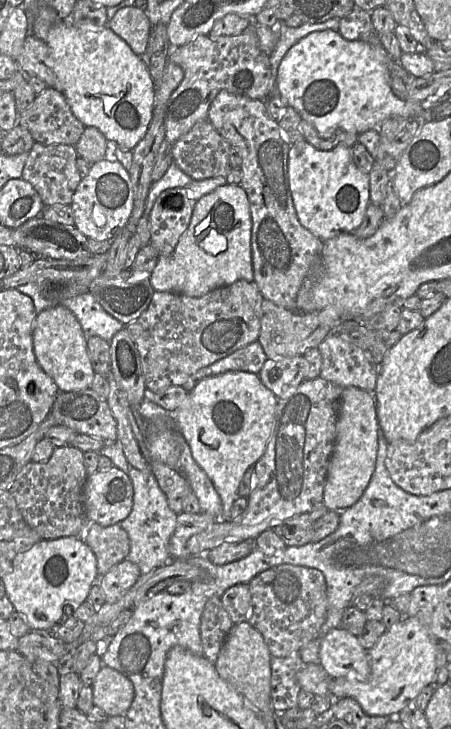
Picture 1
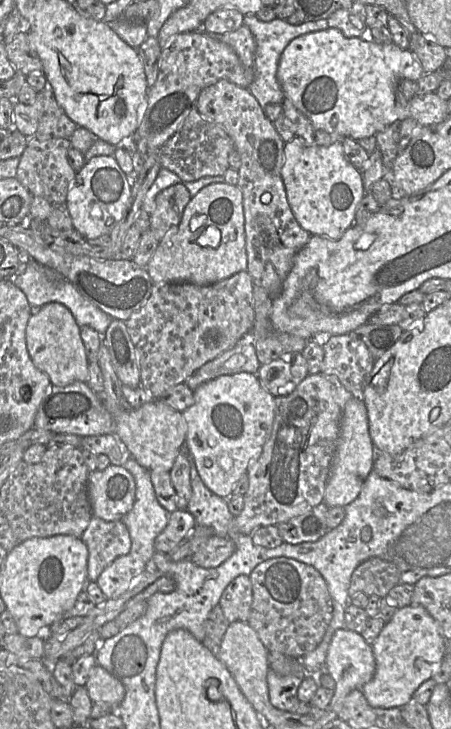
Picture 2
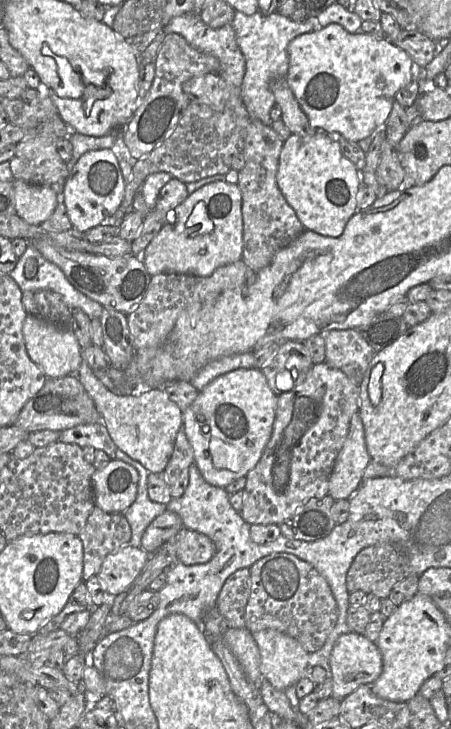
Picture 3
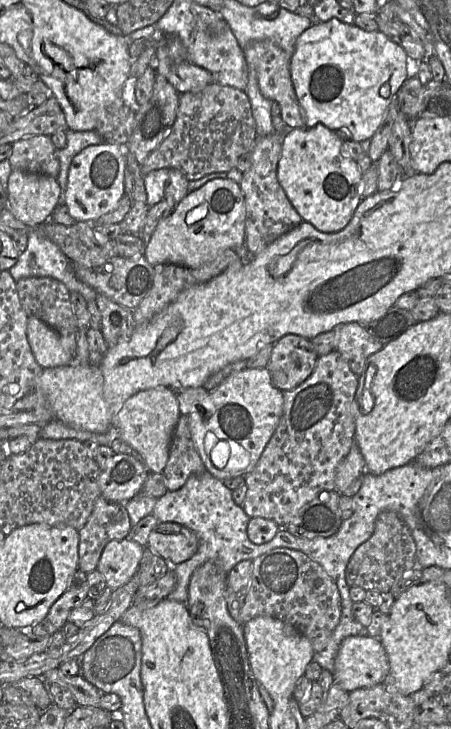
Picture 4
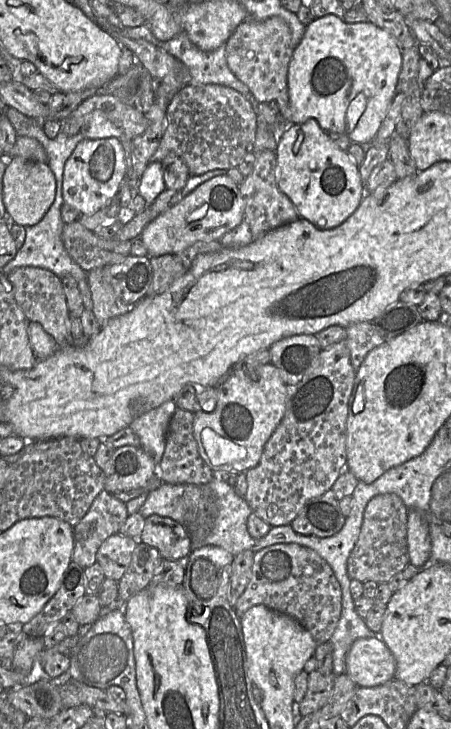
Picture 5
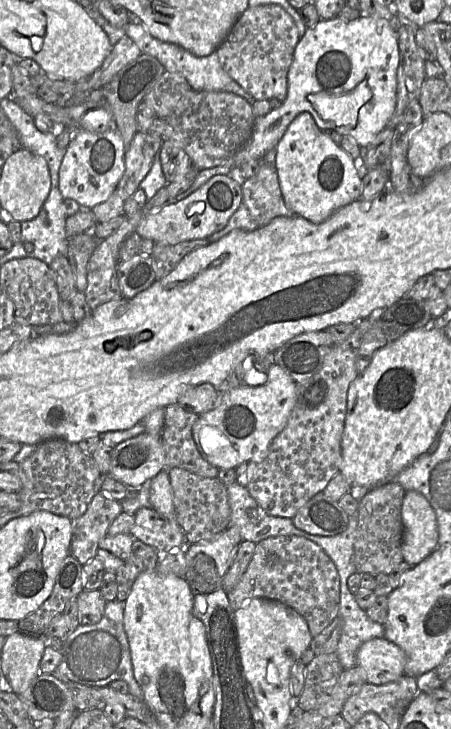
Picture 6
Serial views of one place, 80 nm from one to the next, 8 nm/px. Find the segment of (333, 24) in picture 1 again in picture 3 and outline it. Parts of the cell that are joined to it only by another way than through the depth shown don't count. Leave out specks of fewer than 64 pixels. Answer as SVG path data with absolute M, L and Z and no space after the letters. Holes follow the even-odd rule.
M235 11L230 25L234 29L236 41L246 63L245 76L241 86L244 105L250 119L256 119L262 124L270 126L272 123L270 110L276 103L270 89L270 82L276 77L287 77L289 43L301 34L320 30L322 26L317 17L308 17L305 22L295 22L290 17L280 15L277 11L269 15L263 15L260 11L253 14Z

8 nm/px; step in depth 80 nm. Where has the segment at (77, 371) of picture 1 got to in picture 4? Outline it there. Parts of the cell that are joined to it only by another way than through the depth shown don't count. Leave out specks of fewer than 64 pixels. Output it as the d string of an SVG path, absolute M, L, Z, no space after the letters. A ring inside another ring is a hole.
M27 317L26 335L31 351L42 369L70 365L73 356L62 346L59 335L35 317Z

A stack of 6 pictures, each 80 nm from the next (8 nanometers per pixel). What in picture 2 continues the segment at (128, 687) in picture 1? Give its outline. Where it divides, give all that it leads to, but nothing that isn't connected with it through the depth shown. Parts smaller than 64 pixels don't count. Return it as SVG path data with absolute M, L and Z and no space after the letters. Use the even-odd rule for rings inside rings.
M100 665L91 668L84 687L88 690L93 703L106 702L114 711L125 697L123 683Z

